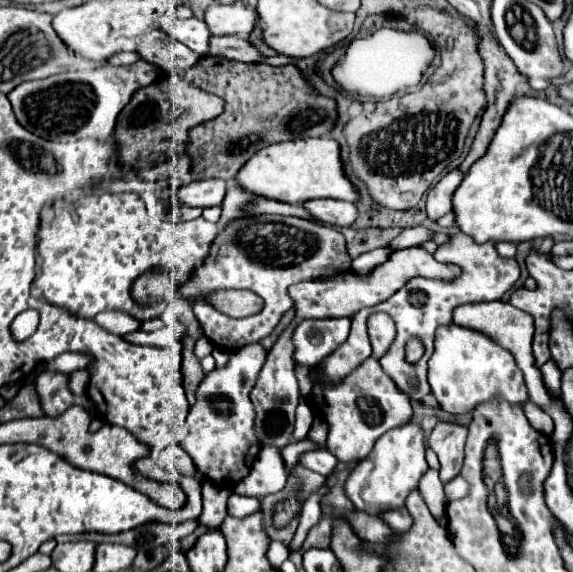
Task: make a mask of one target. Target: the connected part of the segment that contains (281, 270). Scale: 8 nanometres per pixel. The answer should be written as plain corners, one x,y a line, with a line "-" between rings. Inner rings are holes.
248,216
234,220
234,224
228,224
228,228
220,230
216,240
212,242
208,258
180,288
180,294
186,298
196,298
196,302
192,304
194,314
202,326
204,336
212,344
228,350
238,350
244,344
254,344
270,336
284,312
292,308
292,298
288,296
288,288
292,284
348,272
350,262
352,260
346,252
346,240
332,226
314,224
292,216
-
220,288
244,288
256,292
264,300
262,312
238,320
224,316
206,302
198,300
198,296

